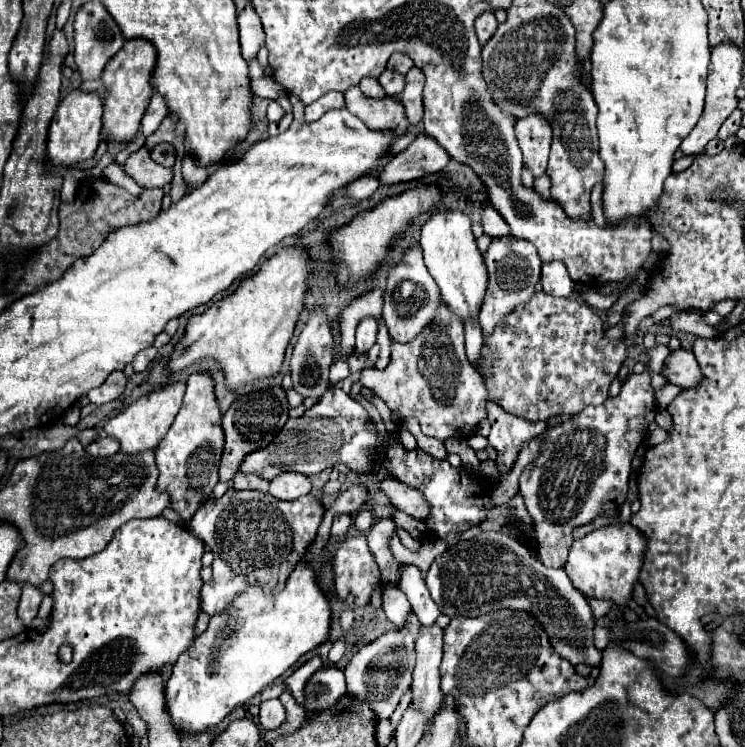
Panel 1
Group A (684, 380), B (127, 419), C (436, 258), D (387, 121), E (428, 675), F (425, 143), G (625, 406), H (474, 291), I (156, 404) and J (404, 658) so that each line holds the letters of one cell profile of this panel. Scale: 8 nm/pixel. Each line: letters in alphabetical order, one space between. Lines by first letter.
A
B I
C H
D
E
F
G
J

